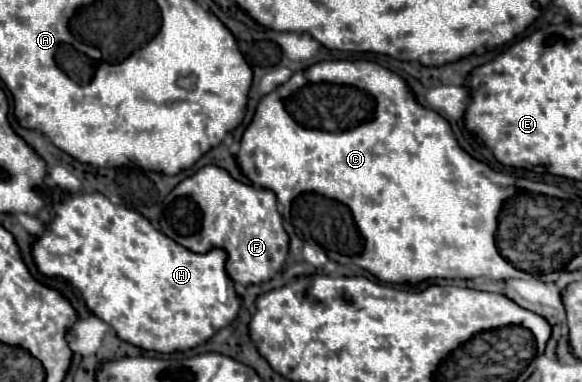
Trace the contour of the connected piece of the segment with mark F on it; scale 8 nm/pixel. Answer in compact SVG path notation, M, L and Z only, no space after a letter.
M218 166L200 168L164 198L160 230L180 246L198 254L212 248L226 250L226 270L234 282L244 286L274 278L288 256L290 238L276 208L276 194L238 182Z

